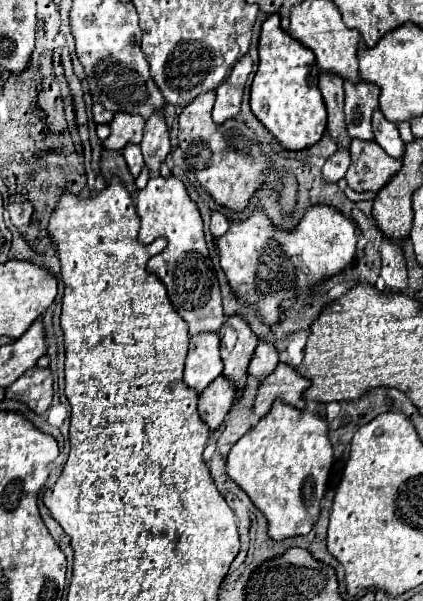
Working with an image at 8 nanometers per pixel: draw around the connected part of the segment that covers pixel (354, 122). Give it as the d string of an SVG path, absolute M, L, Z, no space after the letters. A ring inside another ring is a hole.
M358 82L344 84L346 90L346 124L352 138L374 140L372 114L378 110L380 88L374 84Z

